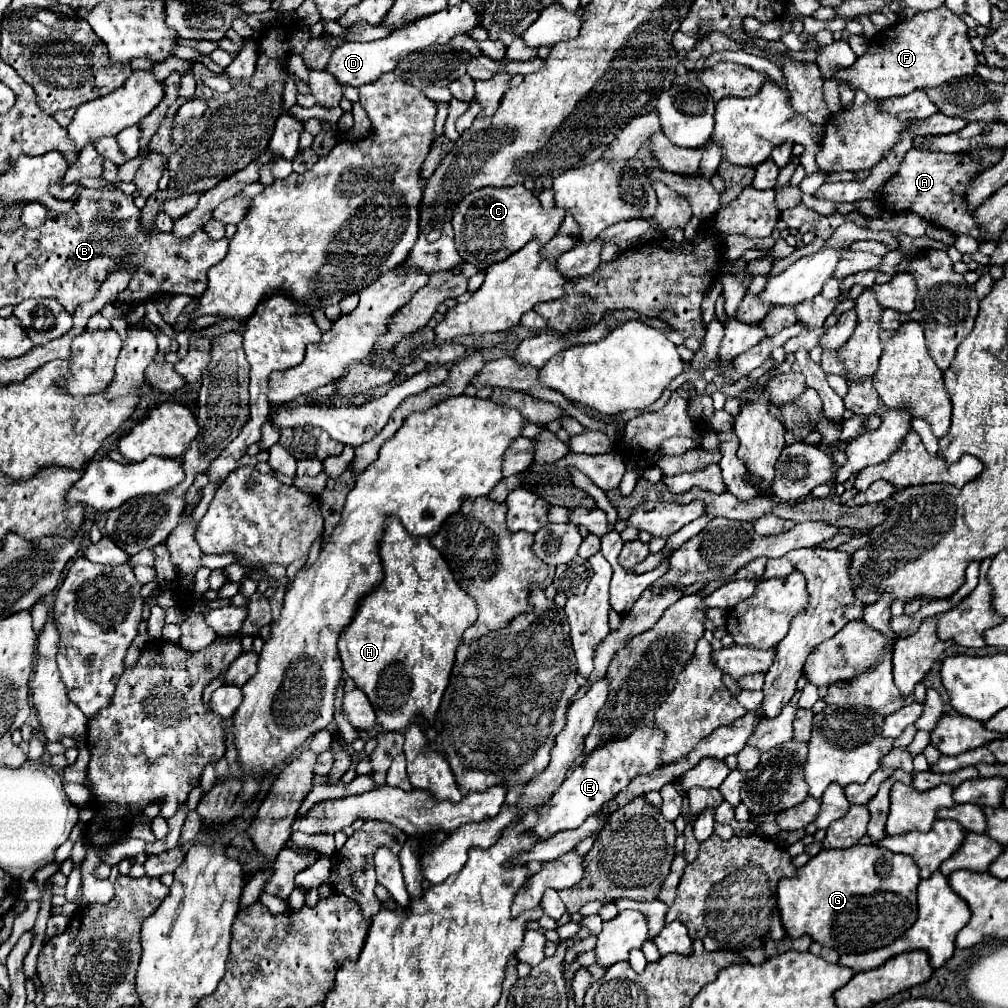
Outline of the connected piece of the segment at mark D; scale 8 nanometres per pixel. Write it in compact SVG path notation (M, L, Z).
M462 1L456 7L446 7L438 13L430 13L426 17L420 17L400 29L394 29L388 37L380 39L380 41L370 41L370 43L342 43L340 47L336 47L336 51L332 53L332 59L328 63L328 71L342 83L342 85L352 85L352 87L360 87L364 83L376 81L382 73L392 71L400 59L404 59L406 55L432 47L432 45L444 45L448 43L448 39L462 35L466 31L470 31L472 27L478 25L478 17L474 13L474 9Z

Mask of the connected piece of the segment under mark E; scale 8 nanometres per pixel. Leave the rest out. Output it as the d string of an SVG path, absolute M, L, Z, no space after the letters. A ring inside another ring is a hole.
M642 725L638 727L638 731L634 729L634 733L630 733L628 737L620 737L616 741L608 741L596 747L592 753L586 755L584 763L576 767L570 777L564 779L548 805L544 805L534 831L542 839L548 839L556 831L580 827L586 817L596 813L606 801L620 793L628 785L628 781L632 781L632 777L652 773L662 767L660 753L664 747L664 737L666 733L662 729L656 729L656 725Z

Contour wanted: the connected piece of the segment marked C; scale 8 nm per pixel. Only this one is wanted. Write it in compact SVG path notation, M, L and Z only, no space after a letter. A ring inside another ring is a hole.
M524 185L514 187L482 187L466 195L454 211L452 227L454 227L454 241L460 257L466 263L476 265L478 269L486 269L486 265L504 261L508 255L522 249L532 237L538 237L542 245L546 245L558 231L560 223L564 221L566 211L560 207L544 209L532 191Z

